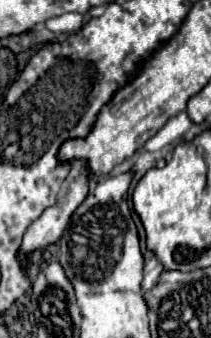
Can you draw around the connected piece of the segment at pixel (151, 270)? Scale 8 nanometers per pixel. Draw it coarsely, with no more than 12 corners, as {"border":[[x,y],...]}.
{"border":[[148,254],[144,258],[142,288],[150,290],[162,274],[162,264]]}

